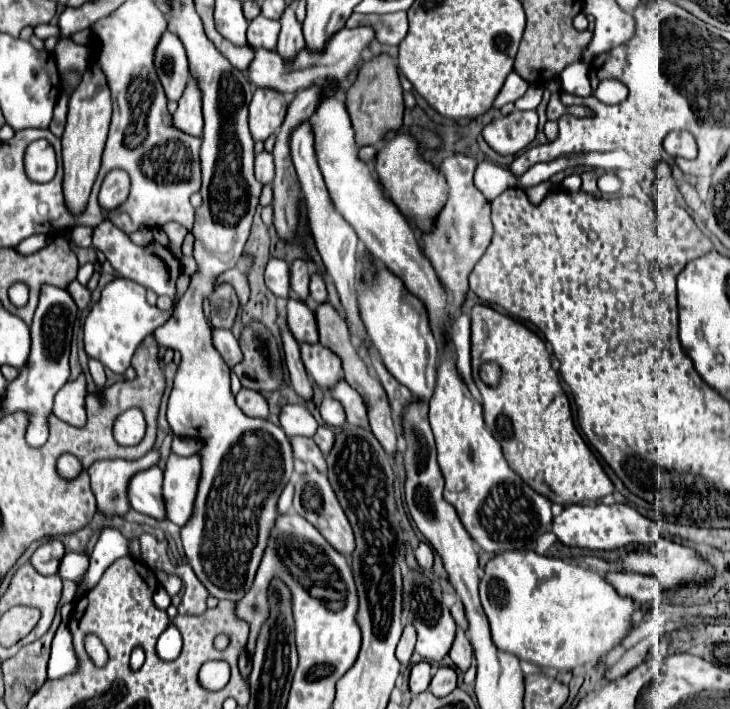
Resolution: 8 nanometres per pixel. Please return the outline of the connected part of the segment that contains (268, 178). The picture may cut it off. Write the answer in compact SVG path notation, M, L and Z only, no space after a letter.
M259 152L255 156L255 176L261 184L269 184L273 182L275 176L275 166L273 166L273 156L269 152Z

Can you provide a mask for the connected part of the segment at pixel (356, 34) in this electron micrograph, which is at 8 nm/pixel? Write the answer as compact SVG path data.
M359 26L359 28L341 28L339 32L335 32L335 36L331 36L331 40L327 40L327 48L323 52L311 52L307 46L297 52L297 56L293 60L283 60L275 50L255 50L255 58L247 70L249 80L255 86L261 88L275 88L283 94L295 94L301 88L309 88L319 80L325 80L327 76L349 84L347 76L357 70L359 60L361 60L361 50L369 46L369 42L375 38L373 30L367 26Z

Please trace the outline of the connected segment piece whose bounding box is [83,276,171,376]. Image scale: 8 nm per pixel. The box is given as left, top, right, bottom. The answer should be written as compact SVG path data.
M113 278L101 290L101 298L91 306L85 324L83 324L83 346L89 358L99 360L105 368L115 374L125 374L131 364L131 356L137 346L149 336L155 328L163 326L171 318L171 312L149 306L145 300L145 288L127 278Z

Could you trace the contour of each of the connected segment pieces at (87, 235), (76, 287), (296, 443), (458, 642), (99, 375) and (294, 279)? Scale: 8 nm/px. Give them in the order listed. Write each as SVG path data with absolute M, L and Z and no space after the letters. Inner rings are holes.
M76 226L71 230L70 240L78 246L87 248L92 245L92 234L91 226Z
M73 280L69 286L67 286L67 292L71 294L71 298L75 300L77 308L83 310L87 304L89 304L89 290L85 286L81 286L77 280Z
M293 436L289 438L291 446L293 446L293 456L303 460L305 464L317 468L319 472L325 472L327 464L325 464L325 458L321 454L321 450L317 448L317 444L313 442L313 438L303 438L303 436Z
M461 628L457 630L457 636L455 636L455 642L453 642L453 648L451 648L449 656L461 672L469 670L471 660L473 660L473 652L471 652L471 644L469 644L469 640L467 640L467 636Z
M89 360L89 372L93 376L93 382L97 384L97 396L101 398L101 390L105 388L105 368L99 362Z
M295 260L291 264L289 284L291 284L291 290L299 296L299 300L305 300L309 296L309 266L307 266L307 260Z

